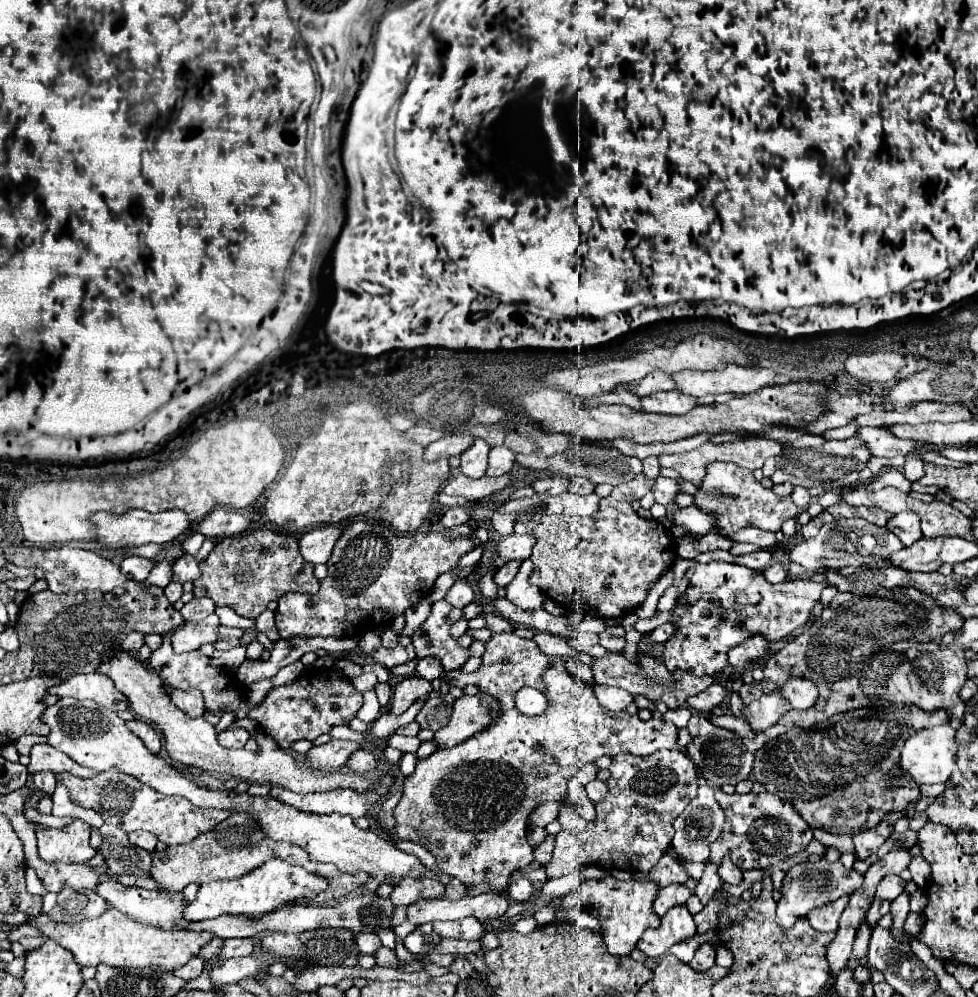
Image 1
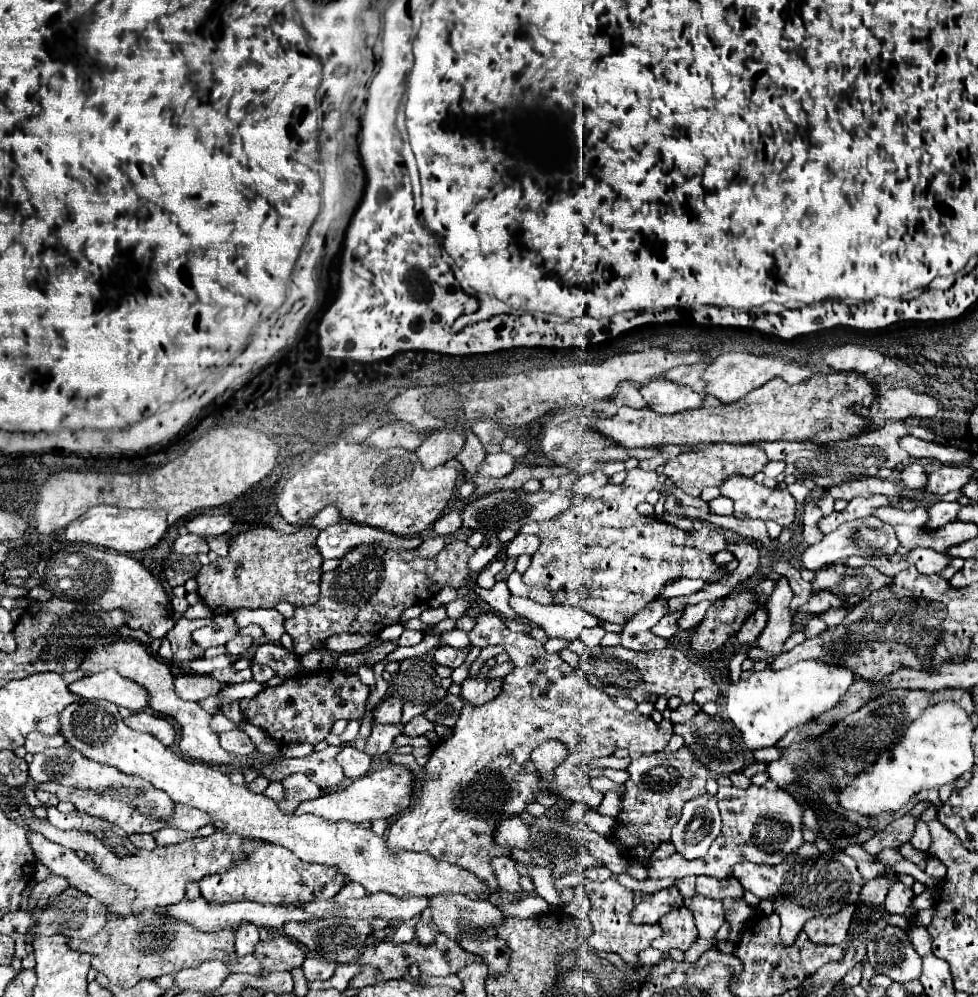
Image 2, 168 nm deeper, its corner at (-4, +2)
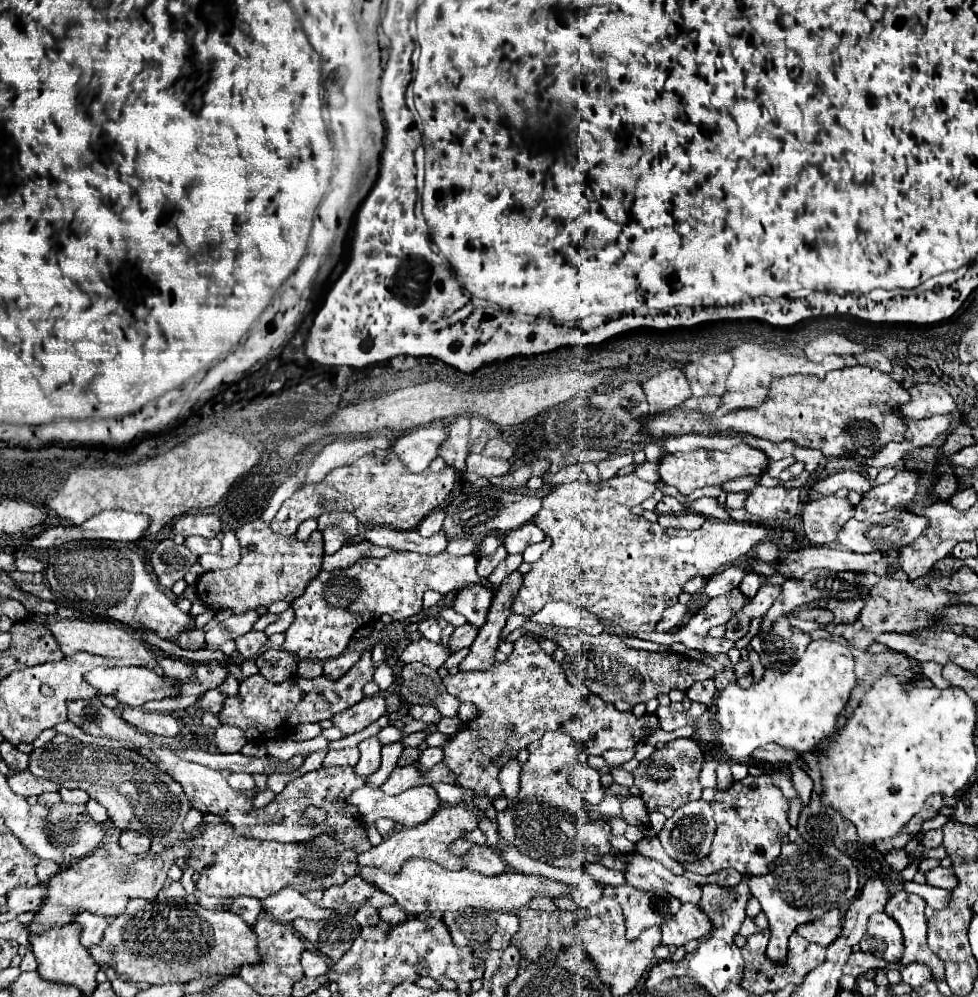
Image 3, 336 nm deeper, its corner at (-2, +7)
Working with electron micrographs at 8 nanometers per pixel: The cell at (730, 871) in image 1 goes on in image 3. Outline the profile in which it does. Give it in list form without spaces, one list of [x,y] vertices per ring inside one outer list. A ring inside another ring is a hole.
[[[801,845],[791,851],[791,861],[783,867],[771,865],[771,871],[763,877],[751,877],[749,889],[755,899],[759,899],[763,913],[769,919],[769,945],[765,955],[777,963],[785,965],[787,961],[787,939],[789,935],[805,923],[811,923],[823,917],[829,909],[847,909],[853,897],[859,893],[859,871],[853,861],[833,845]]]

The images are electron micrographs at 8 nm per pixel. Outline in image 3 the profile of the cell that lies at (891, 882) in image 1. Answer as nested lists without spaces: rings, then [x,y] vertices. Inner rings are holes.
[[[907,891],[895,893],[885,905],[885,913],[899,923],[905,937],[905,949],[899,965],[909,965],[909,961],[925,963],[933,971],[933,981],[941,981],[945,977],[945,969],[937,955],[927,947],[927,919],[923,909],[925,901]]]

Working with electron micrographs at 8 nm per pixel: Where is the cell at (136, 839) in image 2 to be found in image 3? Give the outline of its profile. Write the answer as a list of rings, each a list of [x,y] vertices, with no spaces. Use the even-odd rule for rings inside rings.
[[[125,831],[119,837],[119,845],[127,851],[127,853],[147,853],[149,851],[149,837],[141,835],[141,833],[133,833],[133,831]]]

